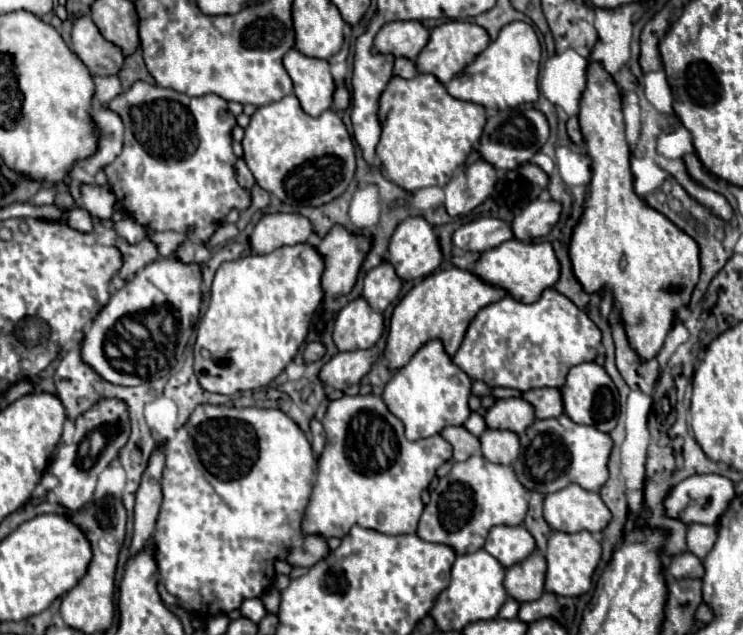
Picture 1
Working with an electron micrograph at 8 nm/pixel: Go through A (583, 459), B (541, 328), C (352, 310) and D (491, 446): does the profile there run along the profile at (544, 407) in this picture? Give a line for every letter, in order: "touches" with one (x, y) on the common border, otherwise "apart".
A: touches (549, 418)
B: touches (541, 387)
C: apart
D: apart

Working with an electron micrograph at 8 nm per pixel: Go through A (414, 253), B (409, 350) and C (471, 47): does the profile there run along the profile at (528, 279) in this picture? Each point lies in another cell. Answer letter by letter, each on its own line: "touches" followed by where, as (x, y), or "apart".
A: apart
B: touches (486, 282)
C: apart

